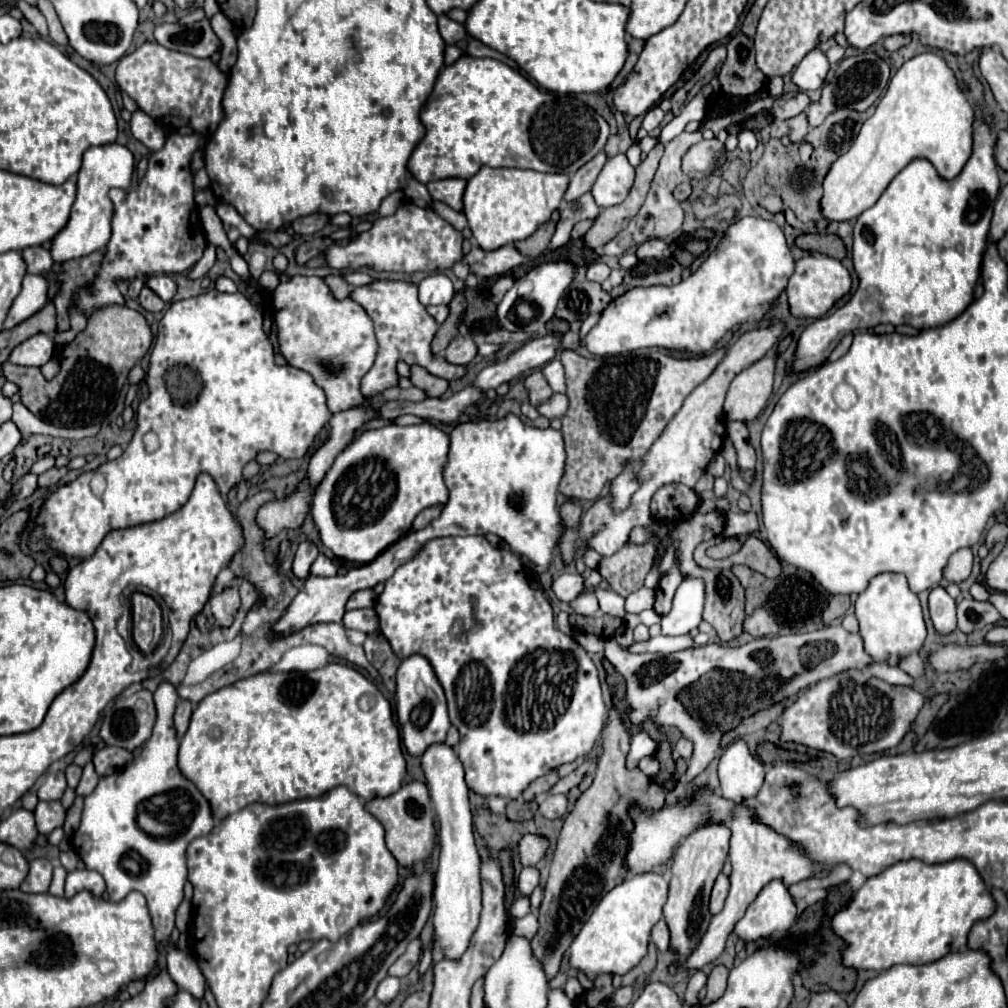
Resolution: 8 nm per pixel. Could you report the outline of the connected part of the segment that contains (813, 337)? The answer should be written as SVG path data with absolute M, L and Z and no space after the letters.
M978 111L974 119L972 155L958 173L958 177L942 179L928 159L914 159L892 179L892 183L886 187L876 205L866 209L854 225L852 259L854 269L860 277L858 291L844 307L834 311L832 317L816 319L802 331L802 339L798 339L790 371L804 373L814 367L820 367L834 351L834 347L840 343L840 339L856 329L870 329L878 323L908 323L916 329L930 329L948 323L968 307L968 303L972 301L974 285L980 275L980 263L986 249L994 201L1000 191L994 147L996 135L992 119Z

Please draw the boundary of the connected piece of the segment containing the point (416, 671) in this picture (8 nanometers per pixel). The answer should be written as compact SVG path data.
M418 653L402 659L396 673L396 685L396 713L402 729L402 741L412 755L422 755L428 745L442 743L450 727L442 685L438 683L430 661Z

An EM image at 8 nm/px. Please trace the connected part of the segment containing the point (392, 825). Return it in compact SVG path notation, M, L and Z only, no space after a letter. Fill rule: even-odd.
M412 781L400 787L390 797L376 797L366 803L366 811L370 811L386 831L386 845L398 863L406 869L414 869L424 865L434 847L436 847L436 825L434 825L434 807L430 803L430 793L426 783Z

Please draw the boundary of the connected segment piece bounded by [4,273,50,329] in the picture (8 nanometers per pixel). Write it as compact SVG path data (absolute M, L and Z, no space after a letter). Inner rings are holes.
M26 275L22 281L22 291L18 293L18 297L14 299L4 329L12 329L18 323L26 321L30 315L38 313L42 307L46 307L46 303L50 303L50 295L48 295L48 277L46 275Z

